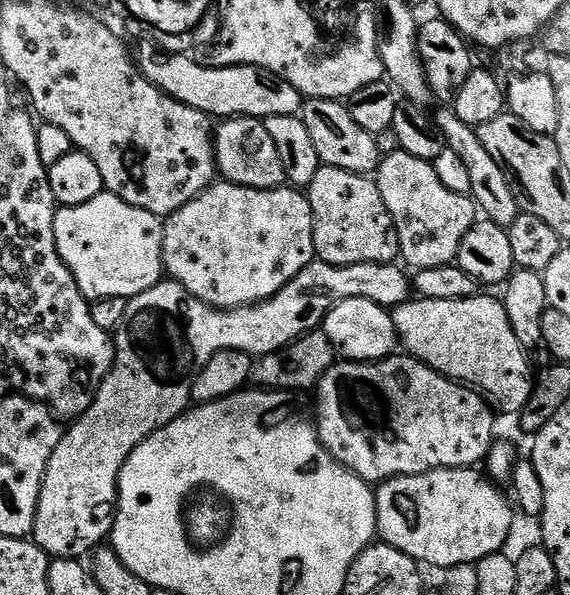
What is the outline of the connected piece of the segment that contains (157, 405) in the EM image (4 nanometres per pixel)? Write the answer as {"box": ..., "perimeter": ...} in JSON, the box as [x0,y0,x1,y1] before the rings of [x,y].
{"box":[31,260,410,560],"perimeter":[[[313,260],[306,268],[302,268],[302,272],[298,272],[296,278],[290,280],[290,284],[286,284],[286,288],[282,288],[282,292],[278,292],[273,298],[268,298],[264,302],[255,302],[253,306],[237,306],[235,310],[222,310],[215,306],[209,306],[202,299],[192,295],[182,284],[171,280],[162,280],[154,288],[137,294],[135,298],[129,301],[128,321],[124,323],[122,329],[119,331],[118,337],[115,339],[116,359],[110,368],[110,372],[104,377],[100,387],[97,388],[90,408],[86,408],[86,412],[69,425],[72,426],[69,430],[67,427],[61,433],[58,448],[54,448],[54,456],[50,456],[50,464],[46,464],[46,476],[42,480],[42,496],[38,496],[38,516],[34,520],[34,528],[31,532],[31,537],[34,539],[36,545],[41,546],[48,553],[49,559],[74,558],[80,560],[85,556],[91,555],[111,535],[112,526],[116,522],[116,507],[120,504],[120,473],[126,464],[126,460],[130,456],[130,452],[134,452],[134,448],[138,448],[138,444],[142,444],[142,440],[146,440],[153,432],[161,430],[163,426],[170,424],[175,418],[180,417],[185,410],[189,409],[190,403],[192,402],[192,382],[198,376],[198,372],[202,372],[202,368],[206,368],[206,364],[210,364],[210,356],[214,356],[220,350],[241,350],[253,356],[278,352],[282,347],[291,344],[291,342],[297,342],[304,334],[311,334],[313,330],[317,329],[323,323],[324,317],[342,300],[365,298],[366,300],[374,300],[374,304],[378,304],[379,306],[389,308],[398,307],[403,302],[409,301],[410,298],[409,275],[407,278],[398,267],[399,265],[391,262],[331,266],[325,262]]]}

